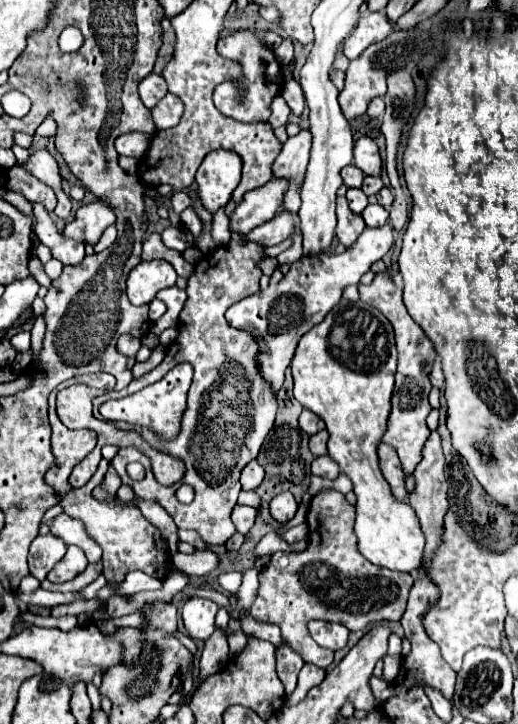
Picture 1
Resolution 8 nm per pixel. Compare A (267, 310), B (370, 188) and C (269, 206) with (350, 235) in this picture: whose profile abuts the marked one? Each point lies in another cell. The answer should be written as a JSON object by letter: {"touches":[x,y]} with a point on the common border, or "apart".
{"A":{"touches":[356,238]},"B":"apart","C":"apart"}

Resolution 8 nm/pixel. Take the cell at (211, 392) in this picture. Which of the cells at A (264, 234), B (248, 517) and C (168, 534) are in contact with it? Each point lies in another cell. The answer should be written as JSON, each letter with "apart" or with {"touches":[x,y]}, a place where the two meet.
{"A":{"touches":[253,242]},"B":{"touches":[231,519]},"C":{"touches":[162,507]}}

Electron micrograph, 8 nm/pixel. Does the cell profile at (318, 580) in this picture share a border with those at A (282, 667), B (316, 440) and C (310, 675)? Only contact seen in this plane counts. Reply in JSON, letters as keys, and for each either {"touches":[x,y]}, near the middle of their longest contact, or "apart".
{"A":{"touches":[293,649]},"B":"apart","C":{"touches":[315,664]}}

